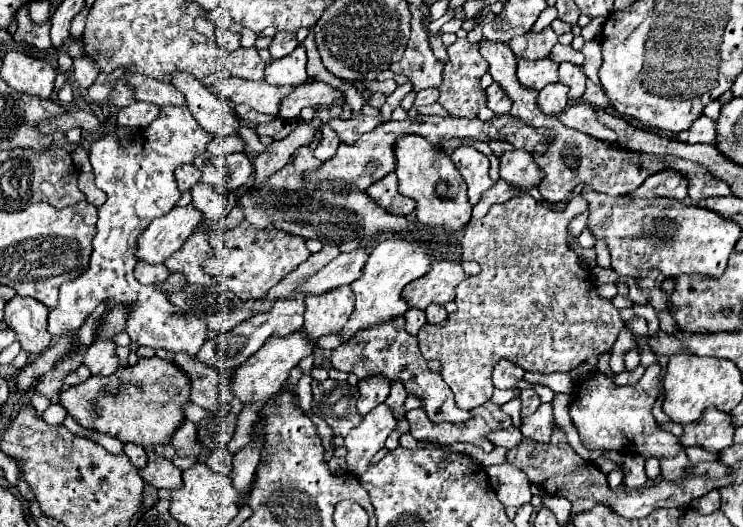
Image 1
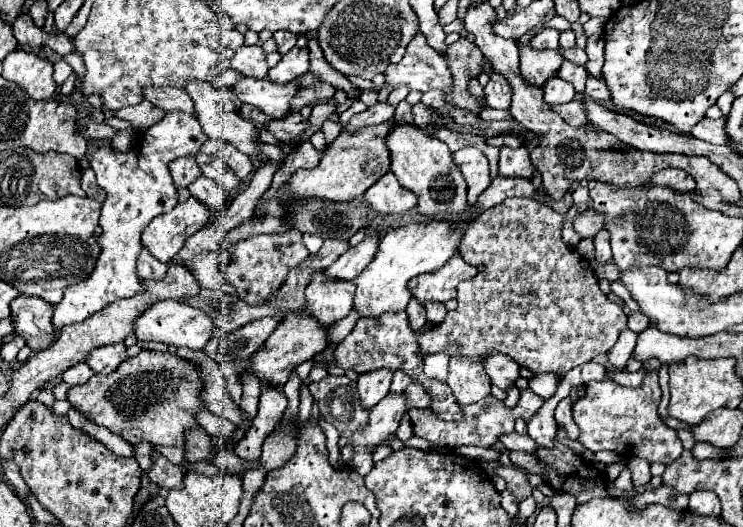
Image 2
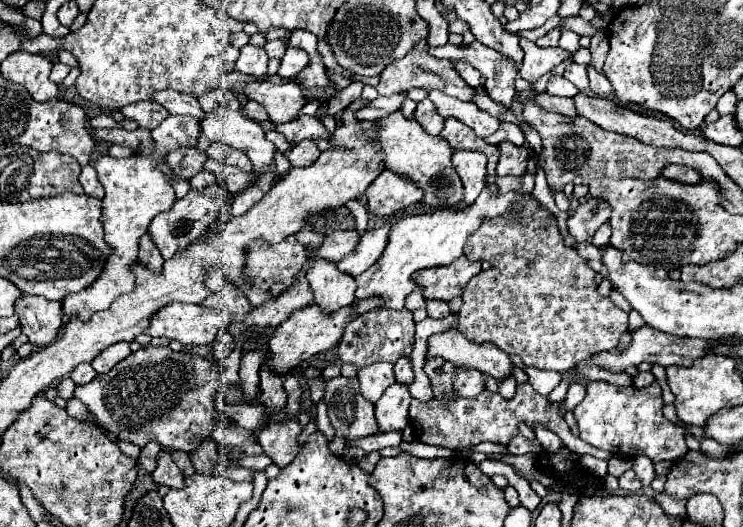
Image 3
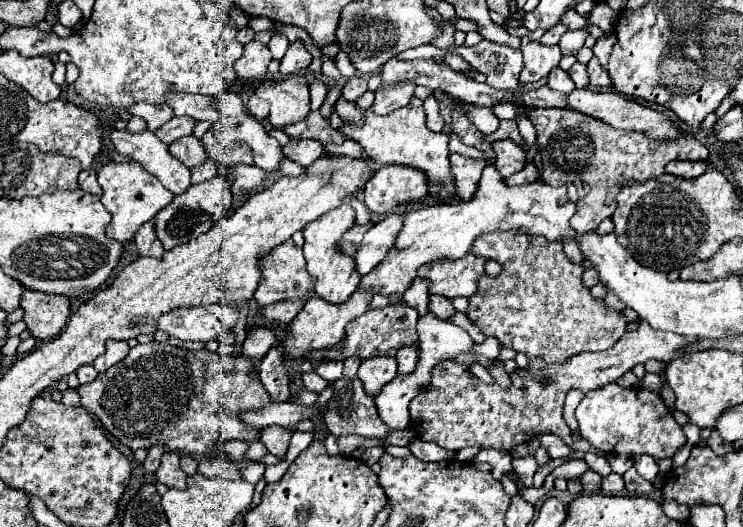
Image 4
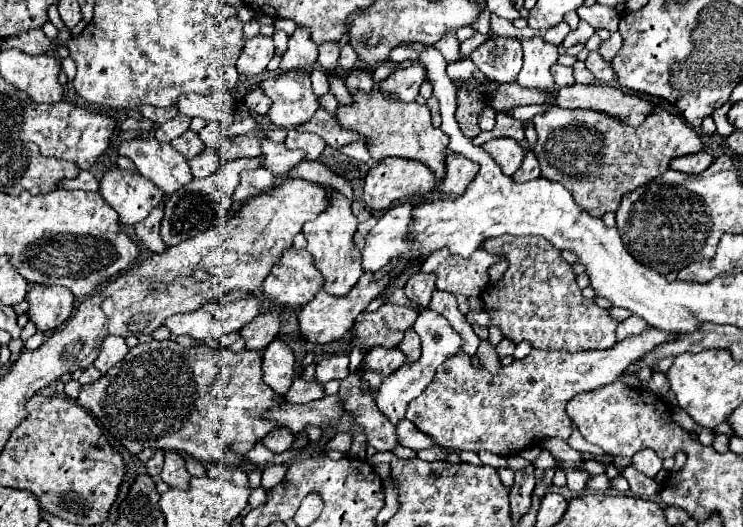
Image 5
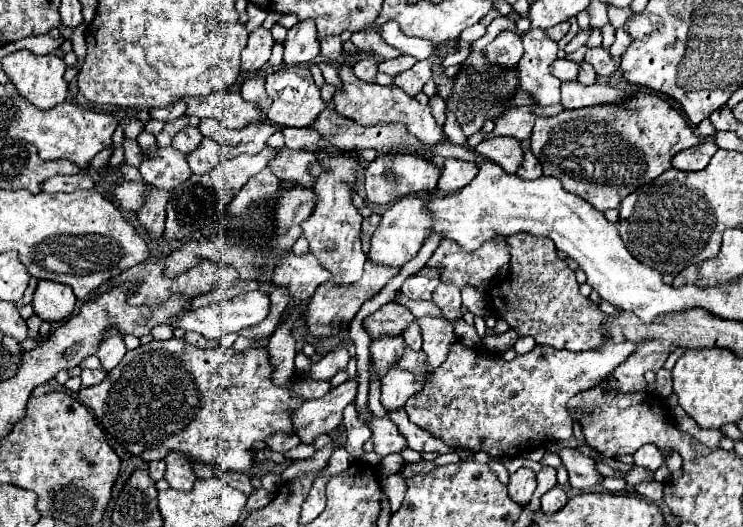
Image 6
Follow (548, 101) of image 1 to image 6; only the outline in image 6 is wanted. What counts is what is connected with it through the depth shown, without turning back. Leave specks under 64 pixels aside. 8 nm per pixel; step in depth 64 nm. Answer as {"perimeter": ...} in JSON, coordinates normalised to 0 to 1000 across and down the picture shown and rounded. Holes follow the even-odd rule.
{"perimeter":[[[748,110],[740,125],[743,140],[751,148],[751,152],[775,152],[778,144],[778,133],[781,133],[781,121],[773,118],[773,114],[764,114],[764,110]]]}

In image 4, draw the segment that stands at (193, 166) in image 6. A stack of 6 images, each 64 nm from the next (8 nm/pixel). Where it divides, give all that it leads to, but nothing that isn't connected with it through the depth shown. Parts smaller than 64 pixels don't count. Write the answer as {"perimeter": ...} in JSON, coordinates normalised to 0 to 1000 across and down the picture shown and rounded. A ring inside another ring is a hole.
{"perimeter":[[[277,300],[275,311],[258,319],[258,349],[269,349],[269,345],[275,345],[275,342],[283,342],[283,338],[291,334],[291,330],[293,330],[291,307],[288,307],[285,300]]]}

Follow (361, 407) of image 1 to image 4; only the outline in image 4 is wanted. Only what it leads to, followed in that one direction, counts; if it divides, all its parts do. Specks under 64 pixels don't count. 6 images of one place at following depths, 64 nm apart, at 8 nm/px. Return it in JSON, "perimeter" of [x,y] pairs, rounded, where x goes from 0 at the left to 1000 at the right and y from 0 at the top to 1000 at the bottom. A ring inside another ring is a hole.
{"perimeter":[[[501,676],[487,683],[482,717],[490,725],[490,740],[498,751],[506,751],[522,721],[528,721],[536,706],[536,683],[528,676]]]}

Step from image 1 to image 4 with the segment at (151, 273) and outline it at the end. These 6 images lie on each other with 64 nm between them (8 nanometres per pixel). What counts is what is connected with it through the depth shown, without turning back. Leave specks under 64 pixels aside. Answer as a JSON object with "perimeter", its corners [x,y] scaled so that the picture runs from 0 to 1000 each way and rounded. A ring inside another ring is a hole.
{"perimeter":[[[199,417],[197,425],[191,425],[180,448],[180,459],[186,467],[186,478],[191,486],[207,486],[215,490],[221,482],[221,467],[215,463],[215,455],[210,452],[210,433],[207,433],[207,417]]]}

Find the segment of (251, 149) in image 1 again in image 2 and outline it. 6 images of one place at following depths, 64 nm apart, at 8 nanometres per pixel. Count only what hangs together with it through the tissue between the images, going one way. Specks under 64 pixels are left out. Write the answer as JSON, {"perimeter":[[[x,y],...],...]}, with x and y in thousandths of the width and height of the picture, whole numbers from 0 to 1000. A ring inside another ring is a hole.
{"perimeter":[[[350,273],[351,288],[365,306],[381,311],[380,287],[376,279],[365,273]]]}

